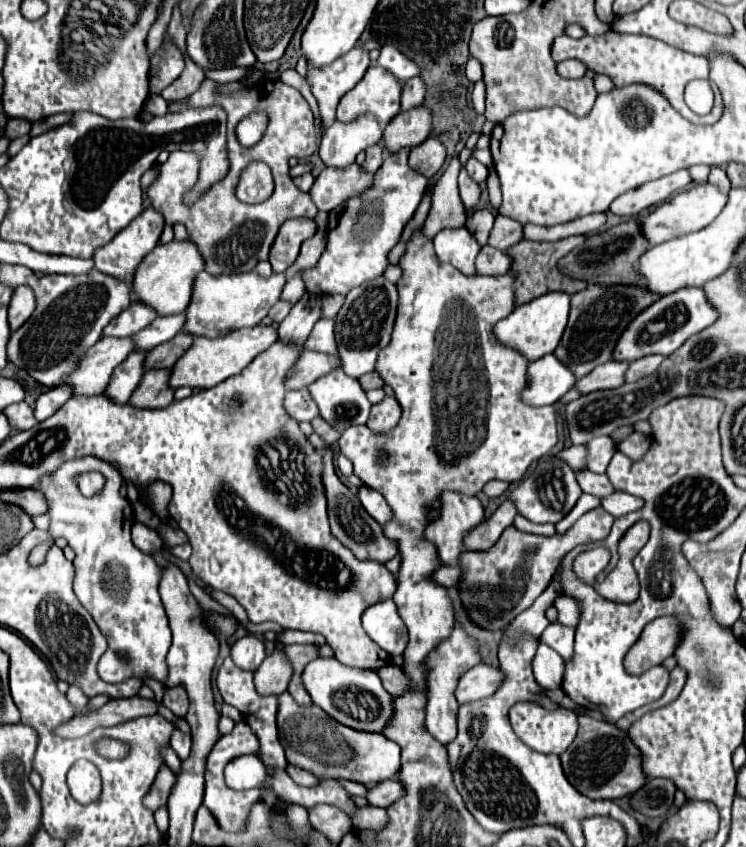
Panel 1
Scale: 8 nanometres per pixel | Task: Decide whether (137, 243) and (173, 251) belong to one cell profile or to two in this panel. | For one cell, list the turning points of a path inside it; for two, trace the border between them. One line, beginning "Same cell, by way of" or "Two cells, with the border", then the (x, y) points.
Two cells, with the border (131, 288), (138, 266), (159, 243)

